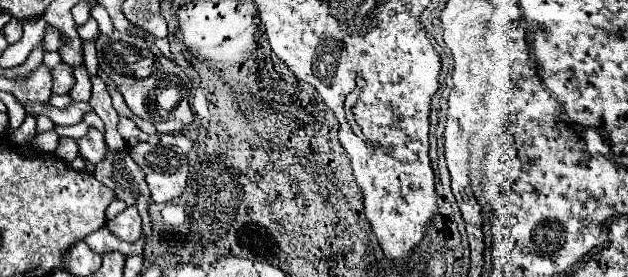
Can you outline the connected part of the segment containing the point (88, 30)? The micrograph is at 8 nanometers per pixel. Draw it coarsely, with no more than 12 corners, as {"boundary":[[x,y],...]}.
{"boundary":[[90,17],[75,28],[83,41],[100,35],[98,23]]}

